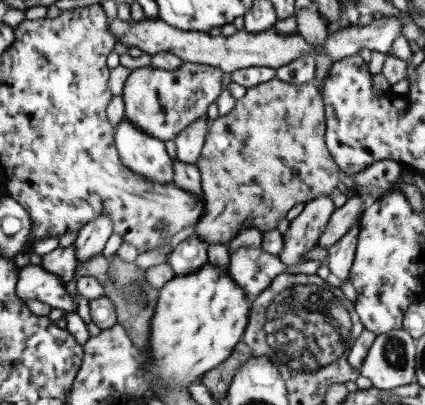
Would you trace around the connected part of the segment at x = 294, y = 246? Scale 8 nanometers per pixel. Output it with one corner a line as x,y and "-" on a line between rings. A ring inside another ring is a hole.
329,195
306,203
303,212
290,221
288,231
283,237
283,248
279,254
283,263
293,266
303,258
303,254
317,247
321,234
328,229
329,221
335,212
335,204

